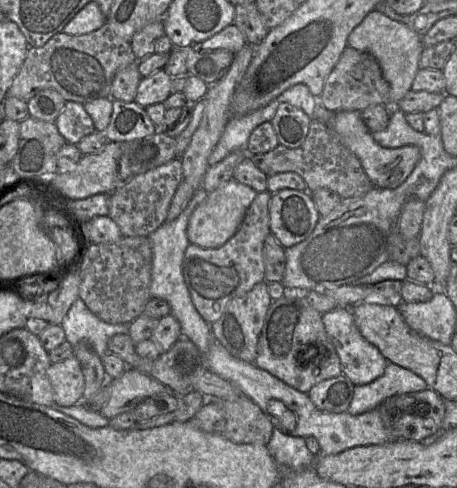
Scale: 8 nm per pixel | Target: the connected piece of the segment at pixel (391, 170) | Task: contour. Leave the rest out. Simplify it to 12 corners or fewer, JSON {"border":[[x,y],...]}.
{"border":[[360,111],[328,125],[359,159],[374,187],[397,188],[421,158],[415,145],[384,148]]}

